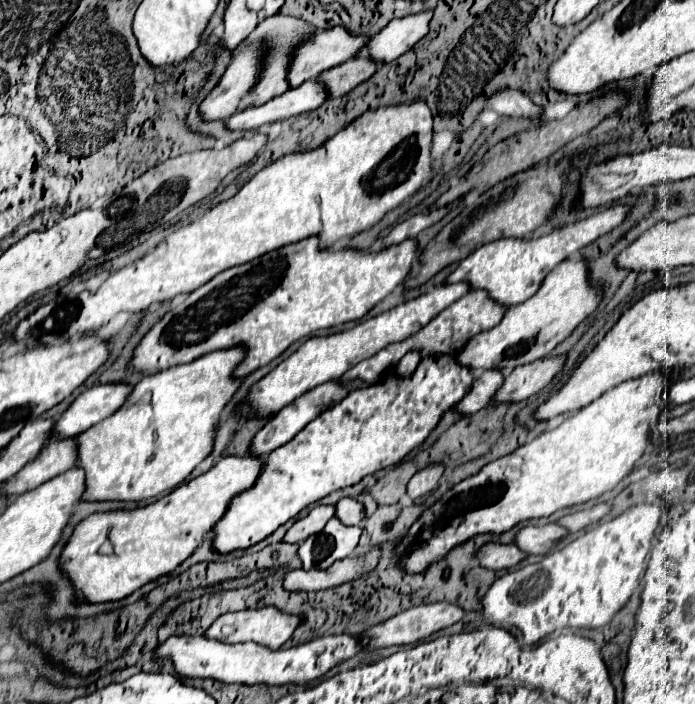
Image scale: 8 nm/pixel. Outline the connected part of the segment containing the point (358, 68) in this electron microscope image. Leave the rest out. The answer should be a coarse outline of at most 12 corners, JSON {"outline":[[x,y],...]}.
{"outline":[[360,54],[320,74],[330,98],[344,96],[378,70]]}

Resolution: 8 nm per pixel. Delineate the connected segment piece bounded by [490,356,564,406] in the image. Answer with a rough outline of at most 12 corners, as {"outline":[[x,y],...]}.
{"outline":[[564,356],[514,368],[490,404],[534,396],[560,372]]}

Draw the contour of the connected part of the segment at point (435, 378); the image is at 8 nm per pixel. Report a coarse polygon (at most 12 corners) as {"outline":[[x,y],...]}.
{"outline":[[454,356],[354,390],[216,522],[244,550],[398,464],[472,386]]}

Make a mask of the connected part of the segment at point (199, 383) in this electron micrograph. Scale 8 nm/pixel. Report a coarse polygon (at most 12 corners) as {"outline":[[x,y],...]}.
{"outline":[[244,348],[144,376],[76,438],[84,502],[142,502],[212,452]]}

